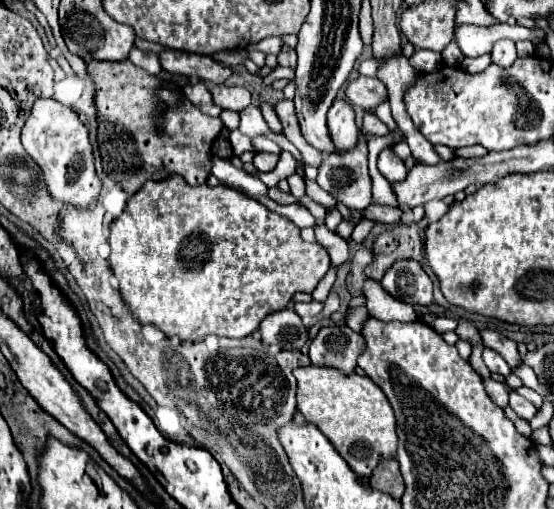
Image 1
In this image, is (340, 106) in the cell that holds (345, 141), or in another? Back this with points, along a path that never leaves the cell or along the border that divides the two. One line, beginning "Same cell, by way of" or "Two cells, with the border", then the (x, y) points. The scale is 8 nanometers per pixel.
Same cell, by way of (348, 124)

